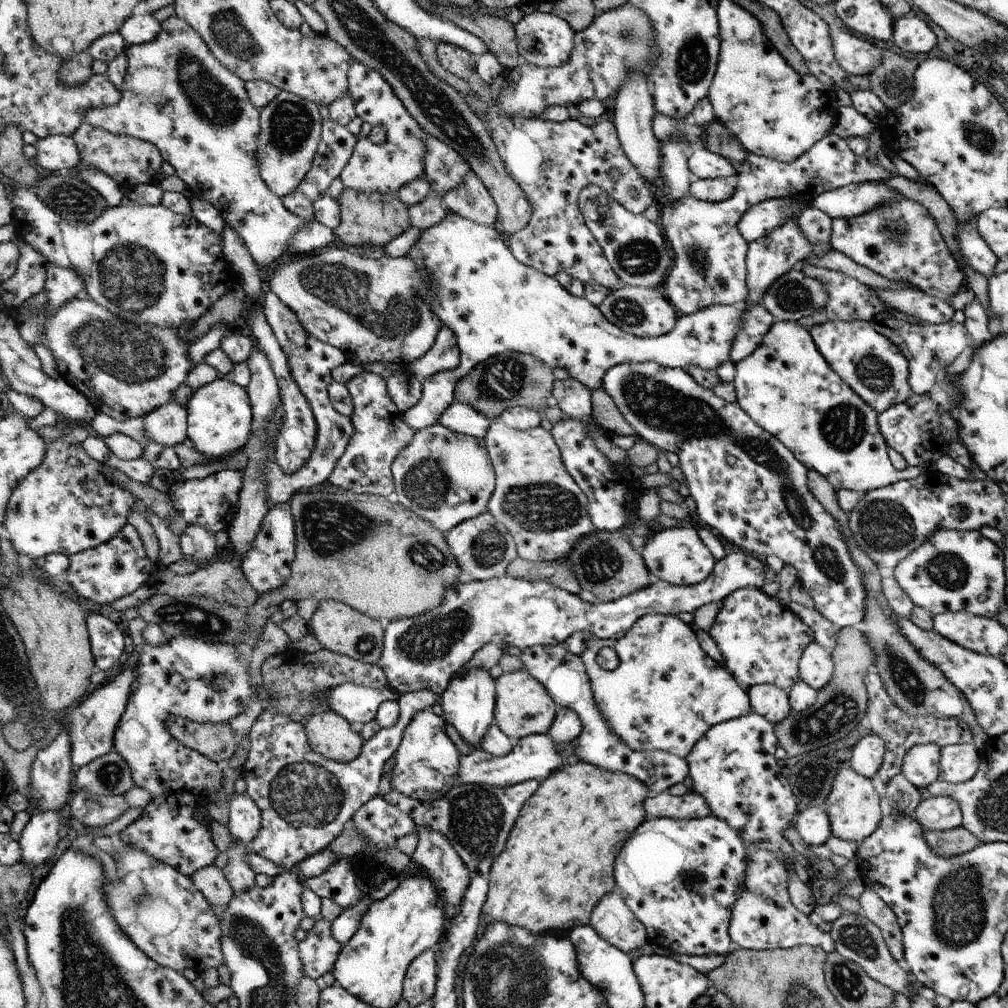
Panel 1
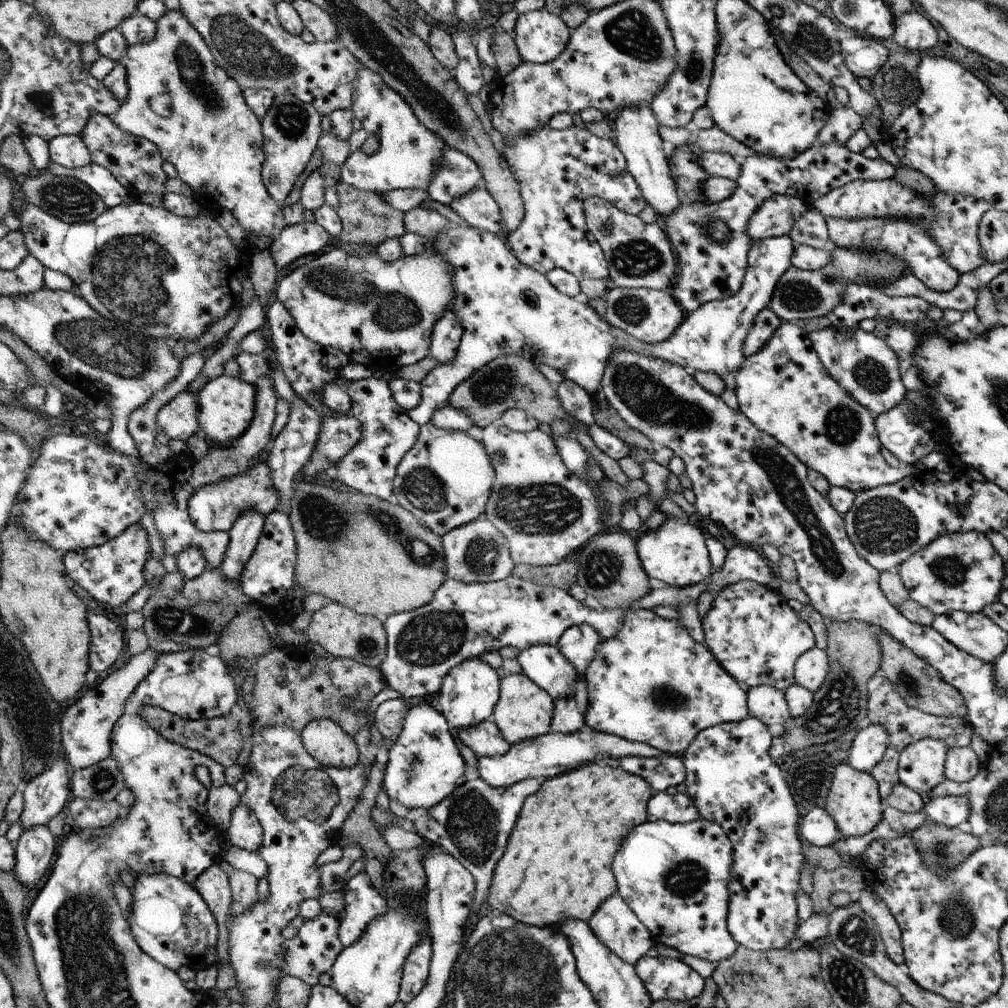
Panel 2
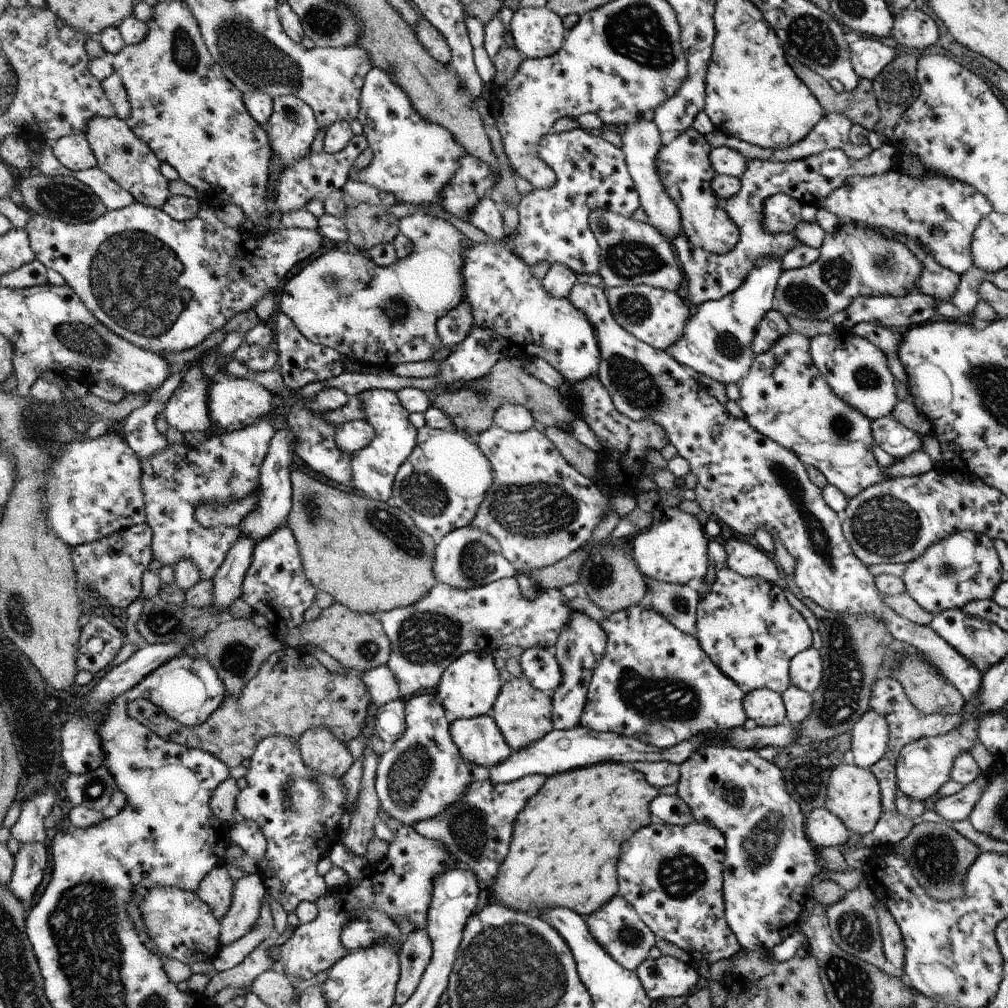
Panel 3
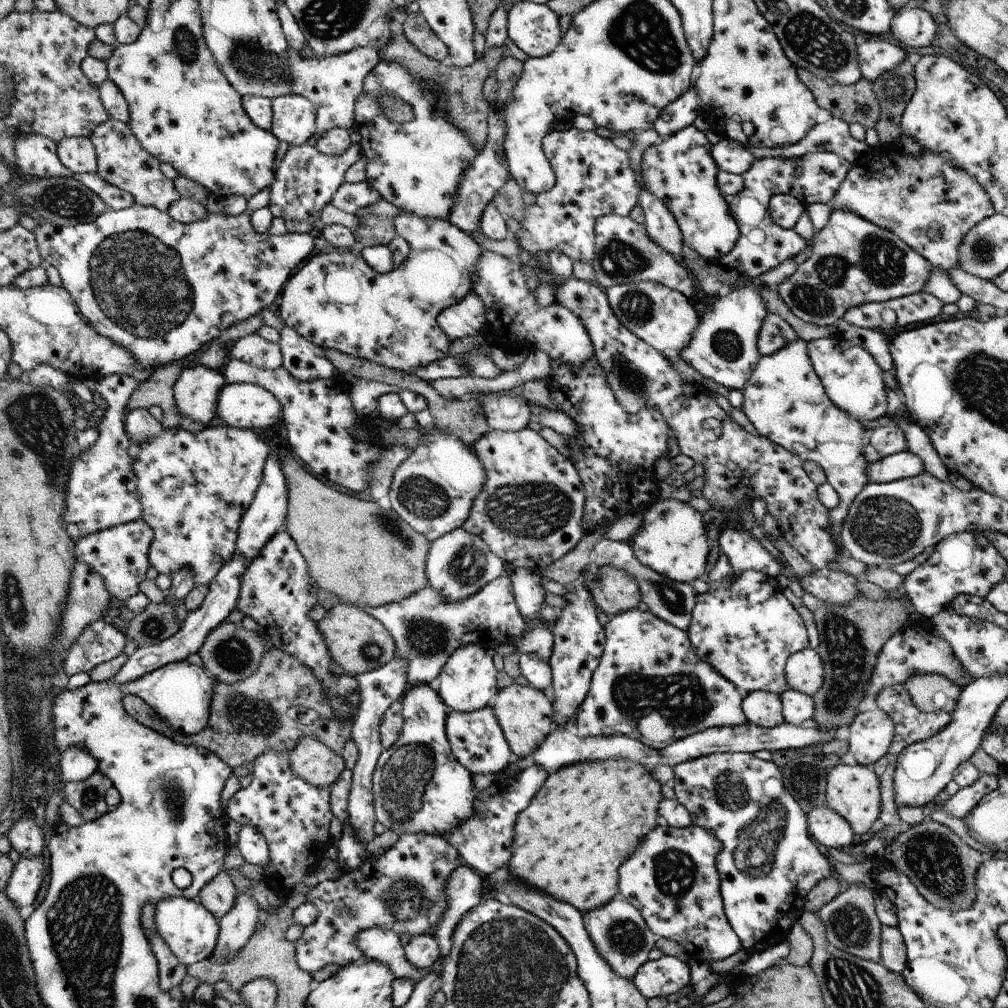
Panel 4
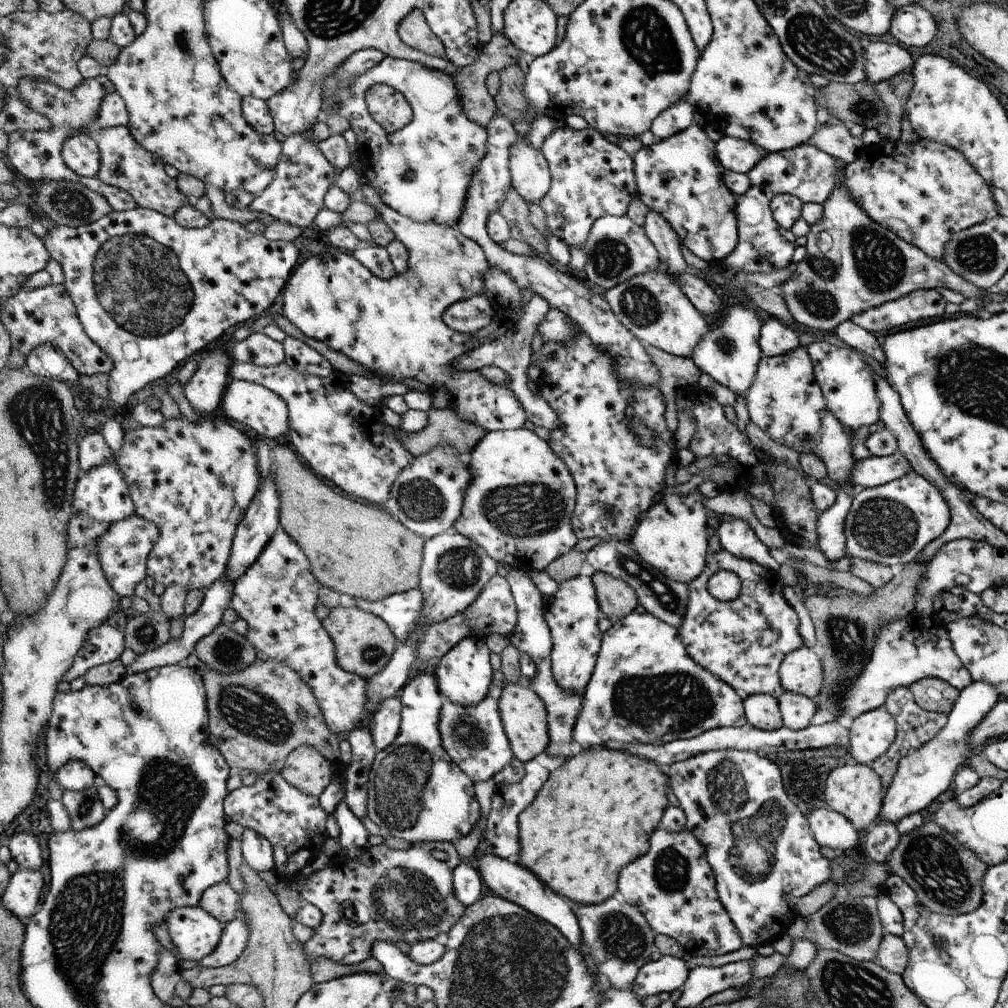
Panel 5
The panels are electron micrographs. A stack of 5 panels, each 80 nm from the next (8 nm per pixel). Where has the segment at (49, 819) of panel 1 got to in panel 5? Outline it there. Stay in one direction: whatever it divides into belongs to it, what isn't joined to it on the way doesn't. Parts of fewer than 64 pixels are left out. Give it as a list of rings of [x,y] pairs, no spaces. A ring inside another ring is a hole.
[[[19,869],[13,875],[2,901],[14,915],[28,923],[39,913],[36,910],[38,910],[38,904],[42,902],[44,886],[46,882],[40,871]]]

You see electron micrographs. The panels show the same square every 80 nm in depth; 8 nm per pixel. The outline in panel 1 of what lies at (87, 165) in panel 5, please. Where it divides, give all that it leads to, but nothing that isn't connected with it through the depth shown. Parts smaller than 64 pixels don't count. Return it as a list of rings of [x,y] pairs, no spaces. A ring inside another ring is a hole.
[[[52,135],[39,139],[36,143],[40,166],[45,173],[66,173],[78,168],[81,163],[81,150],[73,136]]]

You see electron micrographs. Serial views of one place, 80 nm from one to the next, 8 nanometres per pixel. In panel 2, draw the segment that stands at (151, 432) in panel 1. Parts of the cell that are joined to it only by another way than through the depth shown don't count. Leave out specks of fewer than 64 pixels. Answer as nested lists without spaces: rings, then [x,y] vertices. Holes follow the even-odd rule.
[[[198,392],[179,393],[164,405],[156,417],[156,431],[162,428],[170,439],[180,439],[186,442],[189,436],[199,432],[199,408],[196,402]]]

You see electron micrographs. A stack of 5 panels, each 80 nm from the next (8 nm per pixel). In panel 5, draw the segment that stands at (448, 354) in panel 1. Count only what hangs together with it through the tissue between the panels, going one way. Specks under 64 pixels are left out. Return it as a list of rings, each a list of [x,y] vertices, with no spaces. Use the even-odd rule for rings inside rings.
[[[478,295],[475,297],[470,297],[465,301],[460,301],[449,306],[443,314],[444,322],[452,328],[452,330],[474,335],[478,330],[484,326],[488,326],[495,316],[495,310],[491,305],[491,302],[486,298],[486,296]]]

